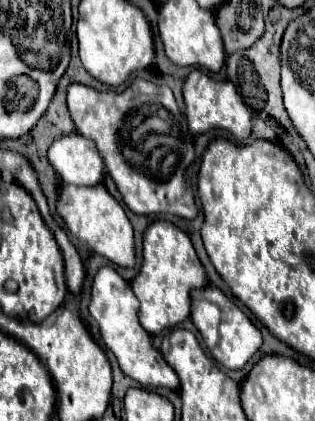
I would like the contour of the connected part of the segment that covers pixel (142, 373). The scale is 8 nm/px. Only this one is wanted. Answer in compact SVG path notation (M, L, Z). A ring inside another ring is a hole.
M110 266L98 268L94 282L92 282L88 312L98 322L104 344L114 352L114 356L118 358L118 364L126 376L140 382L142 386L164 386L164 388L172 388L172 390L176 390L180 386L176 372L164 362L162 354L154 348L150 334L138 322L138 300L132 292L130 284L124 278L120 278L120 274L114 268L110 268Z

